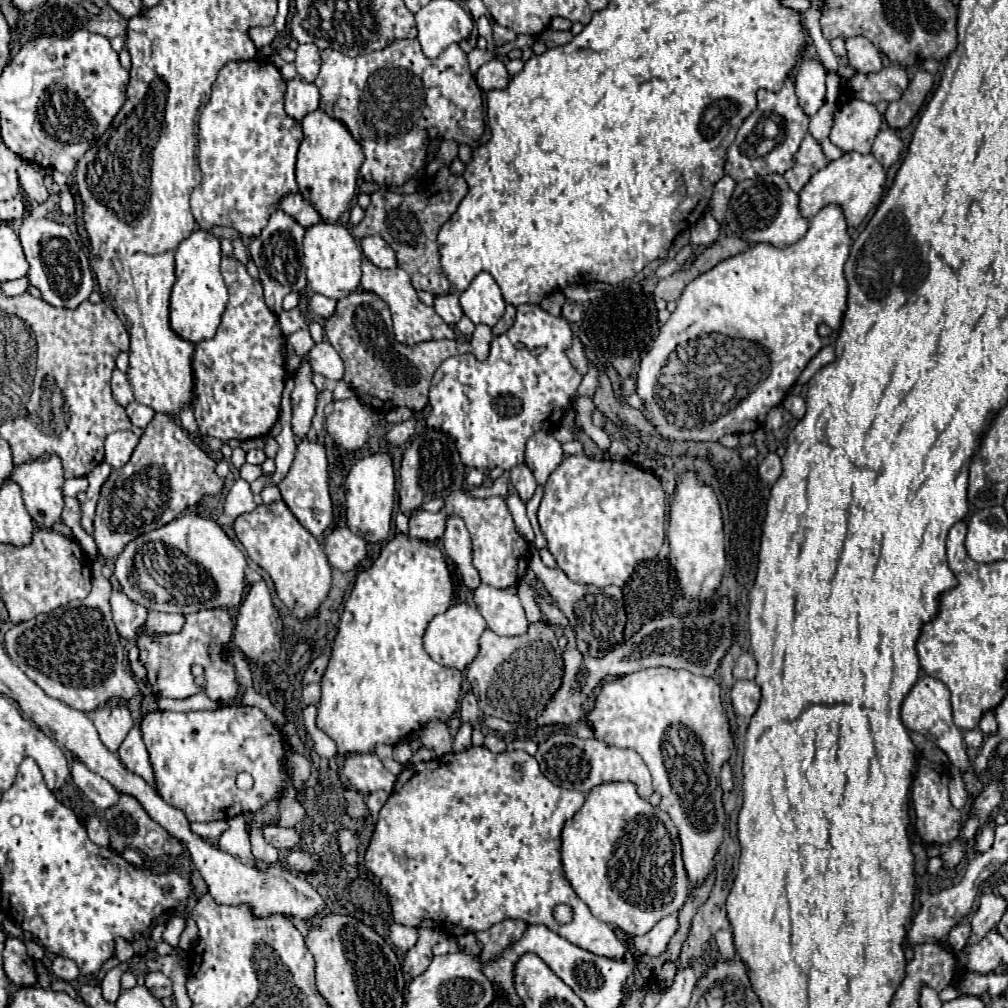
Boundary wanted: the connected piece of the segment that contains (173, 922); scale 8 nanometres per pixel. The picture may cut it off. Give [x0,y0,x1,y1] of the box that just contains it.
[162,912,186,946]

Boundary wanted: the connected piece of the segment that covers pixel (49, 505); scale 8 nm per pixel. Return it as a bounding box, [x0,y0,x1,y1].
[8,454,64,530]

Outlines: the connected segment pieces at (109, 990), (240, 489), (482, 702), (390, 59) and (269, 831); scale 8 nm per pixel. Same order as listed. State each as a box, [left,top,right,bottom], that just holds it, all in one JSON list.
[[102,956,142,1002],[224,478,256,520],[466,622,562,724],[314,38,484,186],[264,826,300,850]]

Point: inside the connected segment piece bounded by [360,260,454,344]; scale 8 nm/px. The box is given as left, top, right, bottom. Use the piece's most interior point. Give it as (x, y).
(413, 321)

